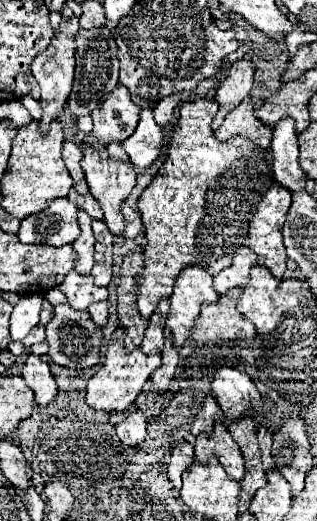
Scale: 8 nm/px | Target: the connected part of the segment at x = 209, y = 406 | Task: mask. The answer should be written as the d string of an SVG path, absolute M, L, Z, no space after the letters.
M208 394L208 396L204 398L204 402L202 402L202 406L200 406L200 410L198 410L198 414L196 414L196 420L192 422L190 432L192 432L194 436L198 436L200 432L206 432L206 434L208 434L208 432L214 428L214 420L218 420L218 418L222 418L222 410L218 410L218 404L214 402L214 396Z

